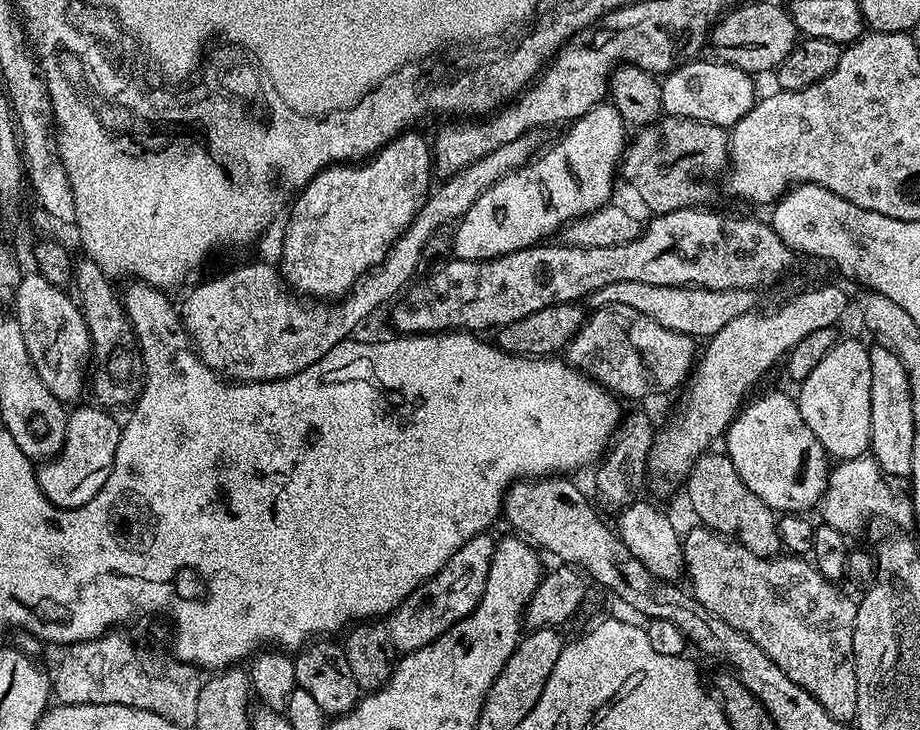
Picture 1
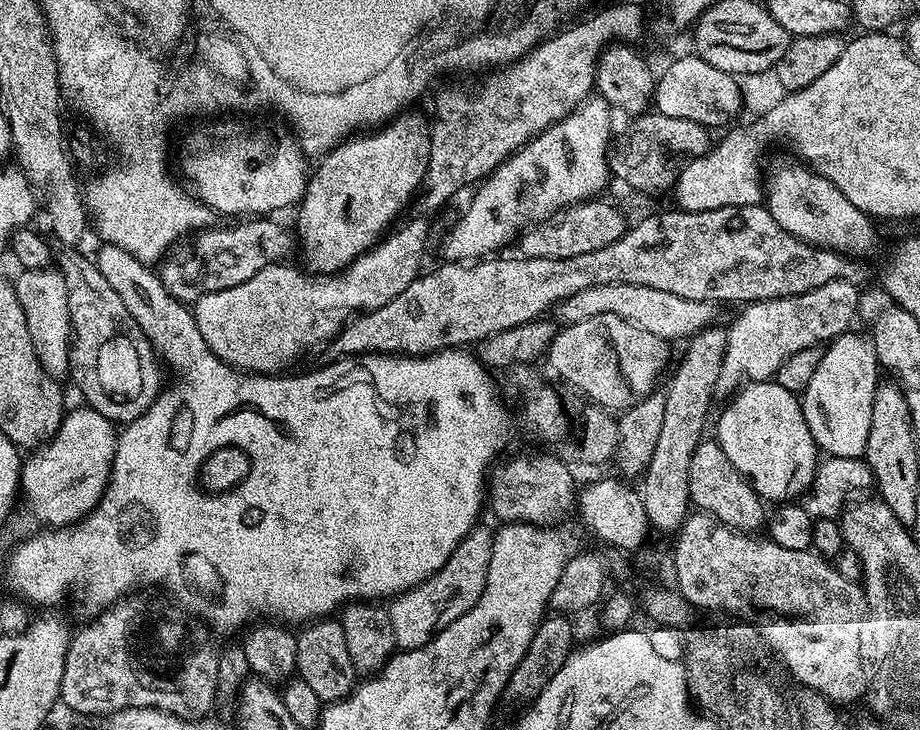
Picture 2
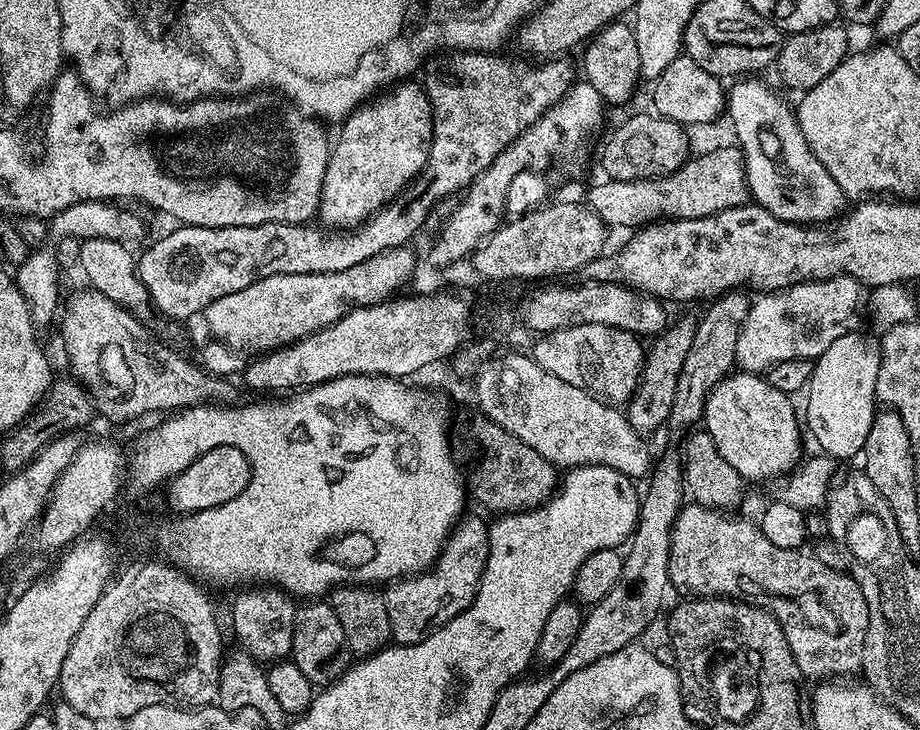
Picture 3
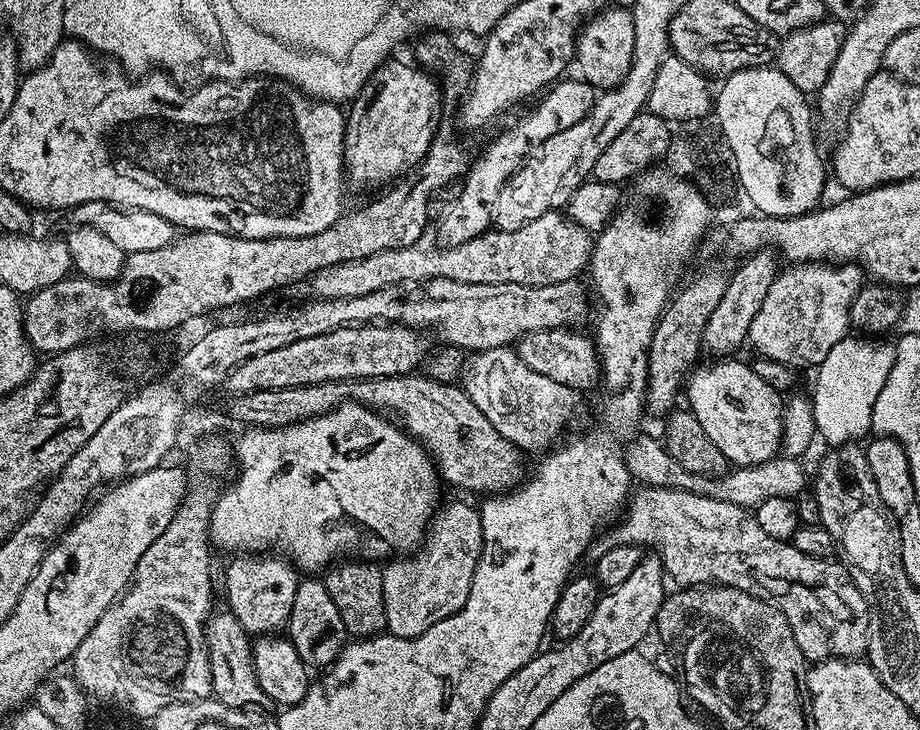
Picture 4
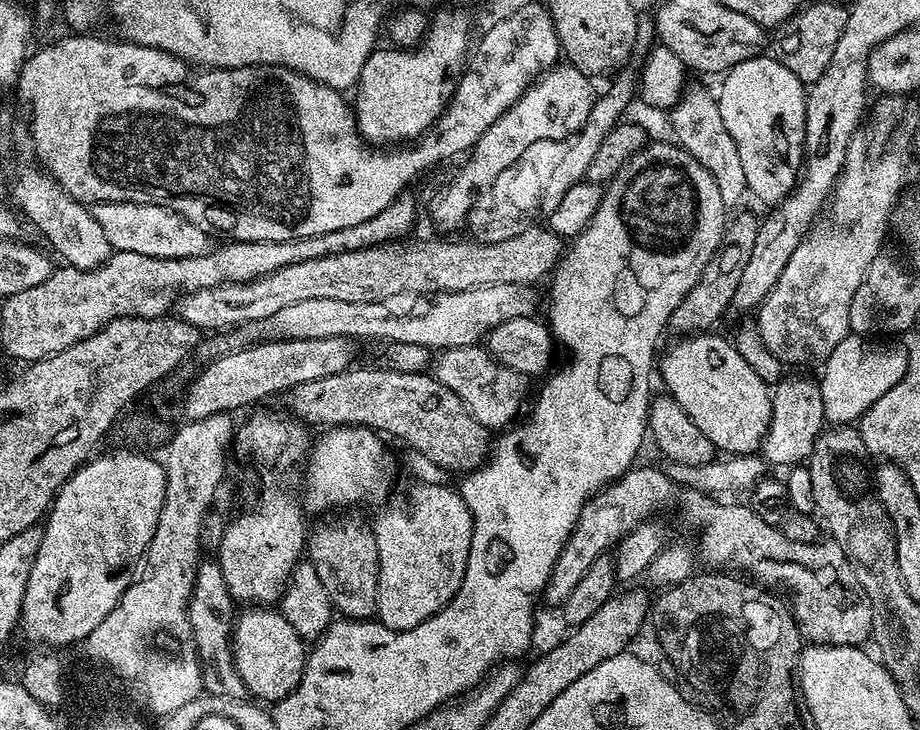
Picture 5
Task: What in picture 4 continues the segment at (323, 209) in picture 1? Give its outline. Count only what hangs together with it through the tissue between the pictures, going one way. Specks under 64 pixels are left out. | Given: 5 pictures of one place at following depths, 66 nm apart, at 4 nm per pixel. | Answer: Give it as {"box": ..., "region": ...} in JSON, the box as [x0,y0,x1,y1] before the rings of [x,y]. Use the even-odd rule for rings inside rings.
{"box":[344,62,442,185],"region":[[[385,62],[373,72],[371,80],[351,101],[352,109],[347,109],[344,170],[351,183],[387,185],[411,172],[430,150],[441,123],[442,89],[437,77],[411,63],[392,63]]]}

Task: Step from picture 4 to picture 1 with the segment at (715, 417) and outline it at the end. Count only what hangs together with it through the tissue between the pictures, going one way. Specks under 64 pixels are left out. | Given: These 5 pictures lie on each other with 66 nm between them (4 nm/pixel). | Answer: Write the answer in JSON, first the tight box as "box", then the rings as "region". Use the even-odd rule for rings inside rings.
{"box":[726,392,830,514],"region":[[[768,392],[757,400],[749,399],[737,412],[728,426],[726,454],[742,482],[766,502],[777,514],[808,514],[819,505],[827,484],[830,471],[830,457],[825,452],[822,442],[806,426],[806,418],[802,418],[802,410],[795,399],[792,400],[784,392]]]}

